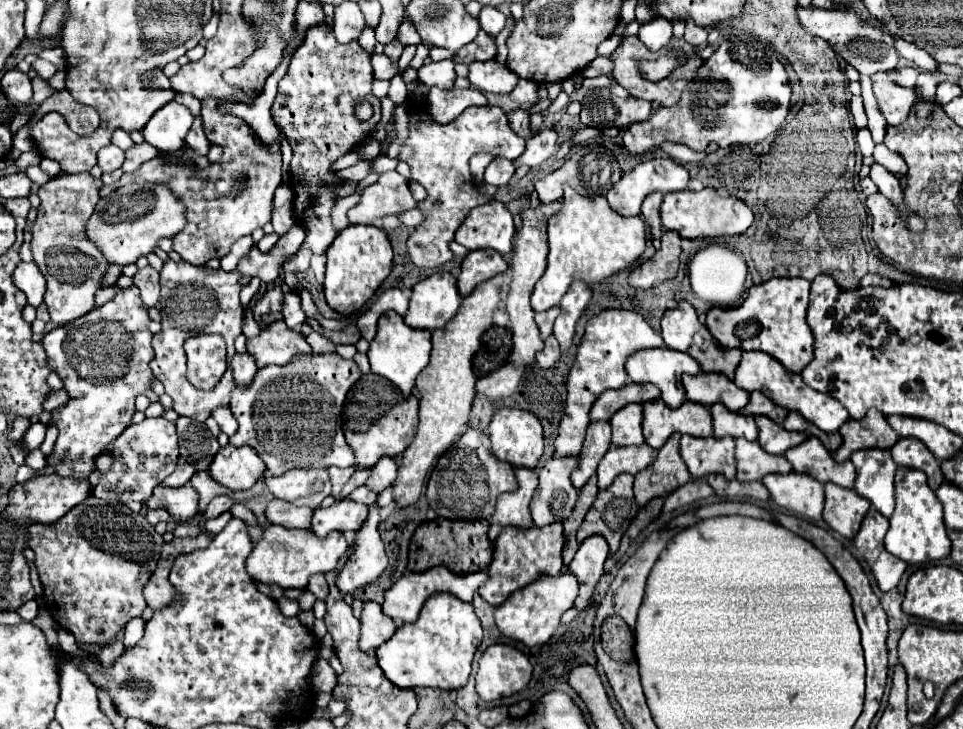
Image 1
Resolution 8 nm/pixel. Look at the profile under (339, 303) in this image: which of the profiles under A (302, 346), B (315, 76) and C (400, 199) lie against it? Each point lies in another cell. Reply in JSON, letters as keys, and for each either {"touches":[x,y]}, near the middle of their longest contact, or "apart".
{"A":"apart","B":{"touches":[331,242]},"C":{"touches":[364,224]}}

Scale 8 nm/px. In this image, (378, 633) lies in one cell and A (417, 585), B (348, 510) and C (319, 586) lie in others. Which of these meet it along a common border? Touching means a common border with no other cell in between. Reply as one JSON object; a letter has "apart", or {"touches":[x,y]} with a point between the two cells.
{"A":{"touches":[388,616]},"B":"apart","C":"apart"}

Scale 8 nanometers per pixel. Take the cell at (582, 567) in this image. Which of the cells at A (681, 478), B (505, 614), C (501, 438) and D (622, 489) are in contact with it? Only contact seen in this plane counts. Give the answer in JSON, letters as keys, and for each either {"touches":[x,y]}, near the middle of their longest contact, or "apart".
{"A":"apart","B":{"touches":[577,594]},"C":"apart","D":{"touches":[601,537]}}

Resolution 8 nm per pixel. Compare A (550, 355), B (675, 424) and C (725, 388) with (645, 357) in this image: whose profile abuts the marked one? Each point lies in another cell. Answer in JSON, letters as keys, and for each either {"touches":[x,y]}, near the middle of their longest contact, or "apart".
{"A":"apart","B":{"touches":[670,407]},"C":{"touches":[683,384]}}

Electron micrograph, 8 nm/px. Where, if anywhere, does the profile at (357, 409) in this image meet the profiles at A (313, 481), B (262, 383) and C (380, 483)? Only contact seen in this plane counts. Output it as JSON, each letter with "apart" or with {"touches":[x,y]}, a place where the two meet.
{"A":"apart","B":{"touches":[341,423]},"C":{"touches":[380,460]}}

